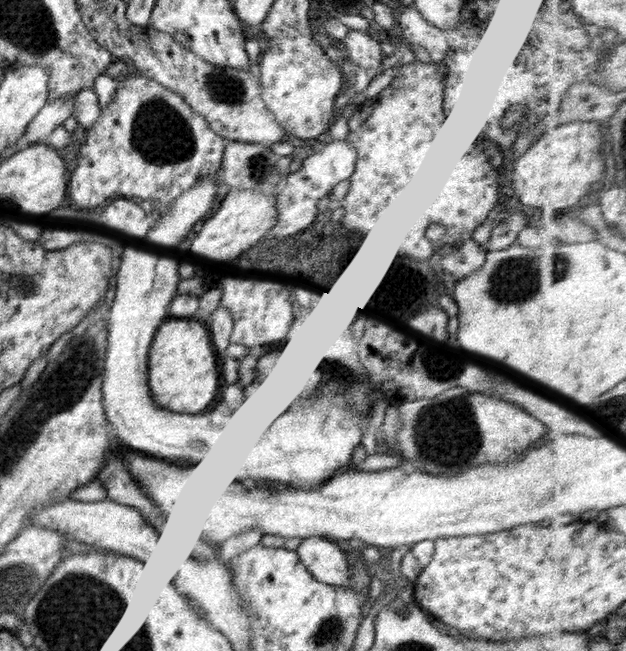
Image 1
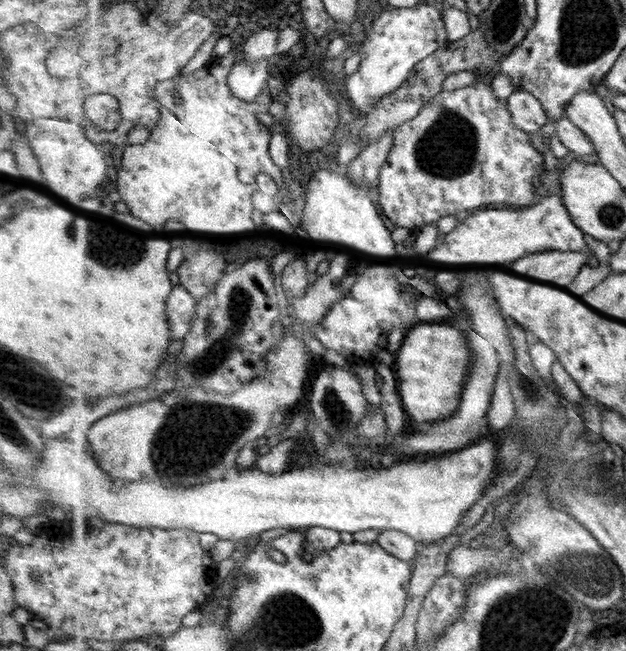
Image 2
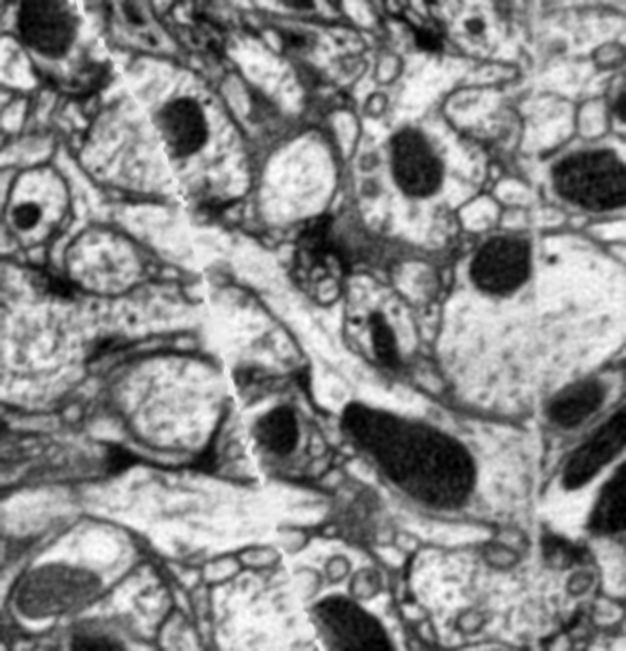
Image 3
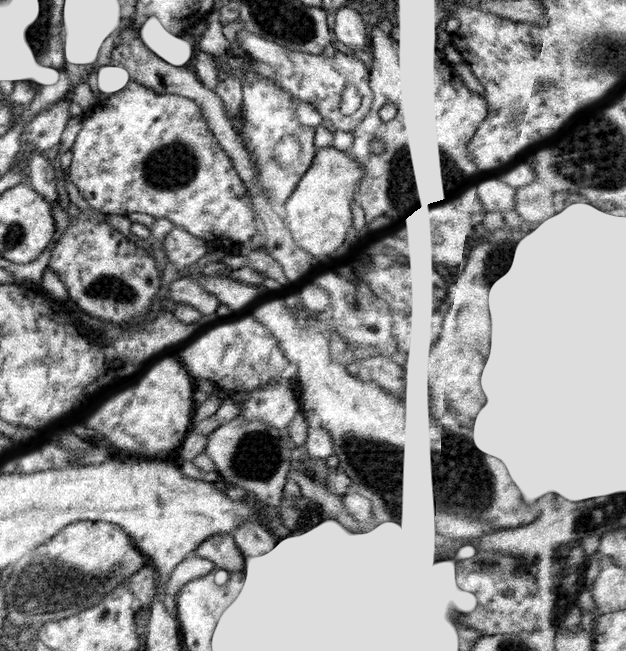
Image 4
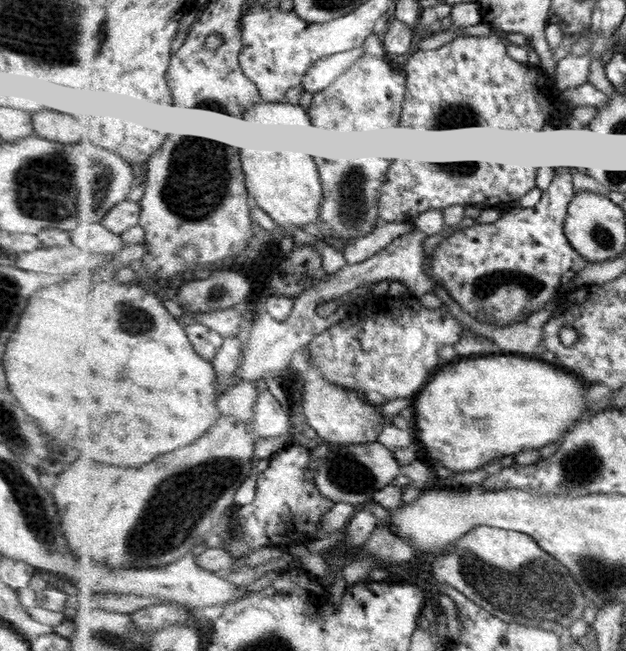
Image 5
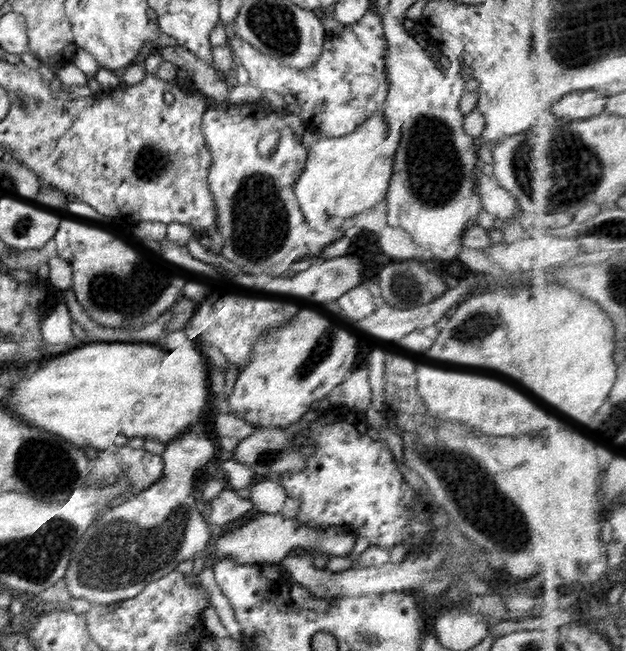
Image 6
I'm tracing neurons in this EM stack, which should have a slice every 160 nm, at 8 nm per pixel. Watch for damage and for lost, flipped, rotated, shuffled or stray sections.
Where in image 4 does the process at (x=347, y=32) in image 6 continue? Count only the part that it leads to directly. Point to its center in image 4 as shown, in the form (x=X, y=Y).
(x=319, y=80)

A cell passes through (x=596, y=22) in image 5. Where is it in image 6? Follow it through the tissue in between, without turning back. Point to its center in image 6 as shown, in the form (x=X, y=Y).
(x=11, y=32)

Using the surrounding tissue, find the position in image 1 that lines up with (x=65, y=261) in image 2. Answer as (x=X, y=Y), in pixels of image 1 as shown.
(x=561, y=304)

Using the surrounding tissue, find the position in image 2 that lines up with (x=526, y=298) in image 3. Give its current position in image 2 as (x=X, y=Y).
(x=90, y=286)

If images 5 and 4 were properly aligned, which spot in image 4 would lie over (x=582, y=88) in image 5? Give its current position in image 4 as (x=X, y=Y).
(x=32, y=129)

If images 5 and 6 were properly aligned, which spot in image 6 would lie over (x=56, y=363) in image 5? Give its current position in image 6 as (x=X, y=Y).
(x=566, y=355)

